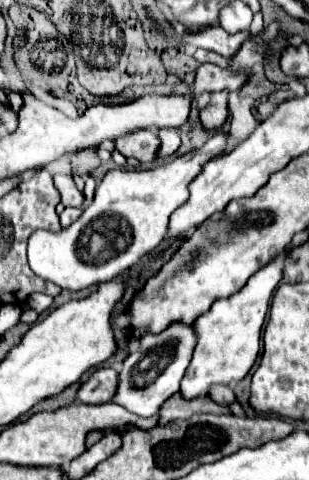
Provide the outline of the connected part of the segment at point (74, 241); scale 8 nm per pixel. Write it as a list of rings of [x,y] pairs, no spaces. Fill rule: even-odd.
[[[215,134],[199,150],[187,152],[169,164],[151,170],[109,170],[97,186],[93,202],[71,226],[59,232],[33,232],[27,248],[31,270],[63,290],[83,290],[129,272],[165,240],[171,214],[187,200],[187,184],[201,172],[203,164],[219,156],[223,148],[225,134]],[[103,214],[105,228],[99,226]]]

